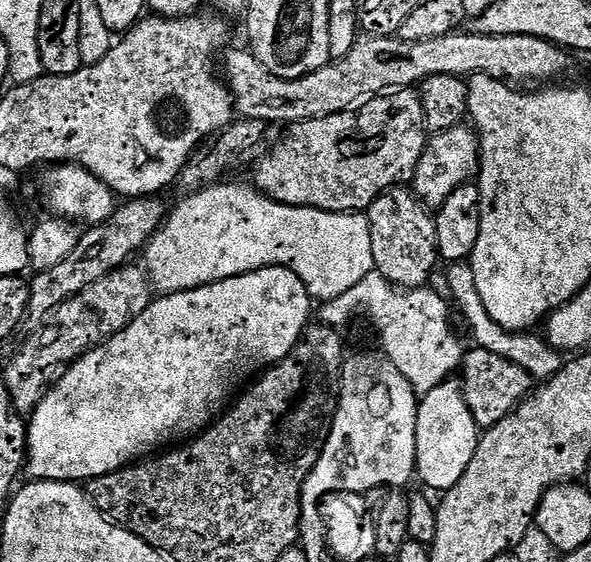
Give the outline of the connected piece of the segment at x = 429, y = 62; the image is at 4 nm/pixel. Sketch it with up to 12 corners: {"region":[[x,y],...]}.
{"region":[[454,31],[361,35],[299,79],[248,48],[224,54],[251,121],[342,113],[431,75],[553,83],[560,45]]}

